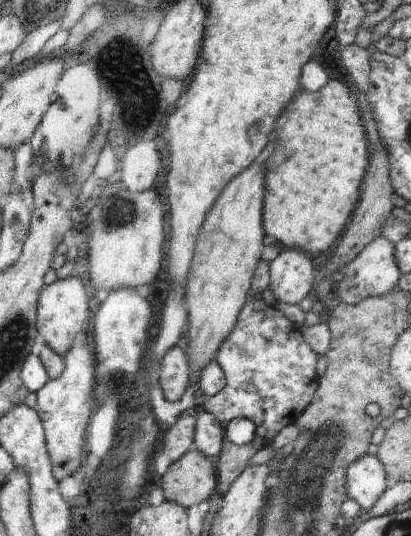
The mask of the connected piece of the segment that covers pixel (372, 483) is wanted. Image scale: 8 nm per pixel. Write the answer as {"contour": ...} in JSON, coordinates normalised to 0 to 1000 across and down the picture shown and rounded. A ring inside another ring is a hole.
{"contour":[[[898,847],[861,860],[842,879],[847,927],[869,935],[883,950],[903,950],[951,903],[927,862]]]}

